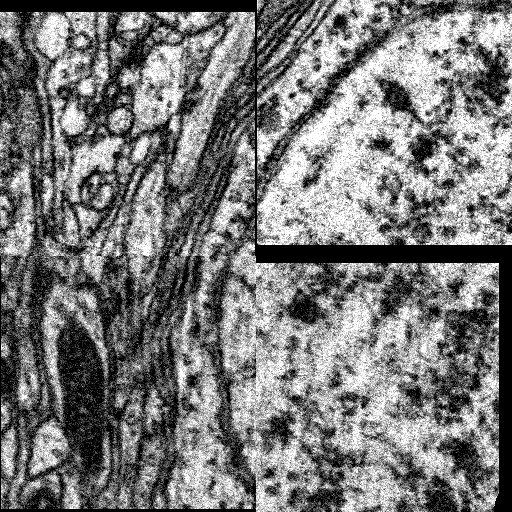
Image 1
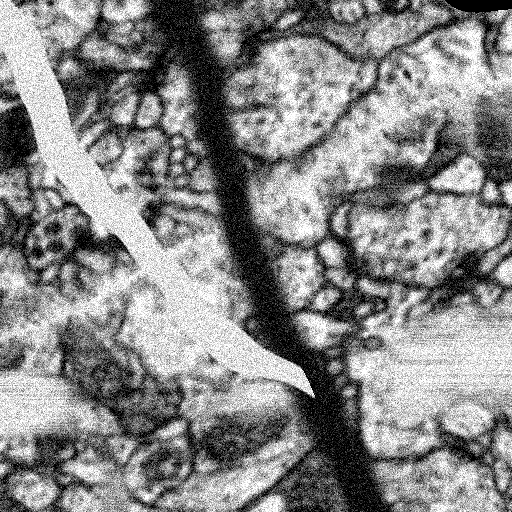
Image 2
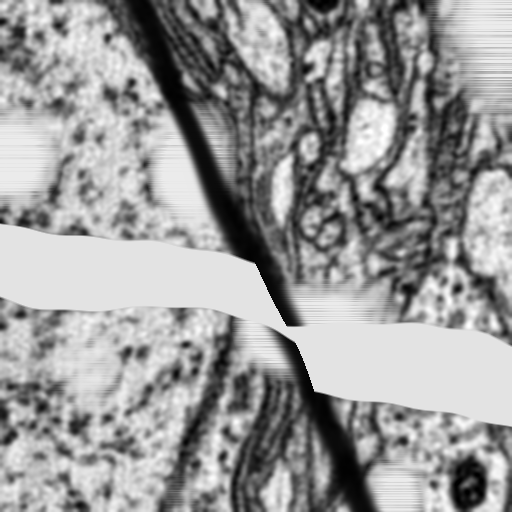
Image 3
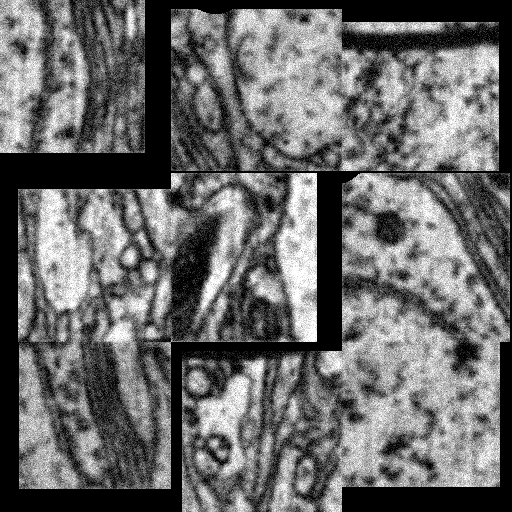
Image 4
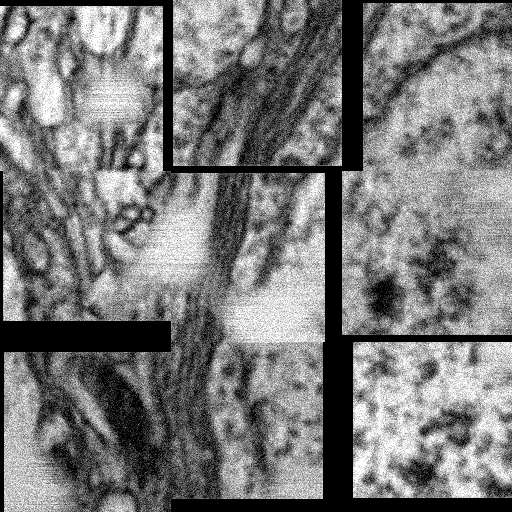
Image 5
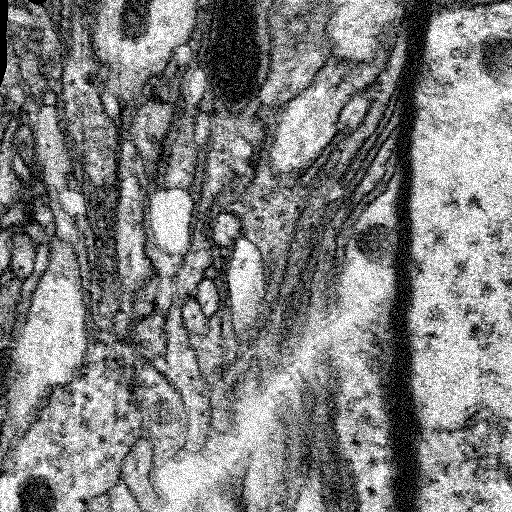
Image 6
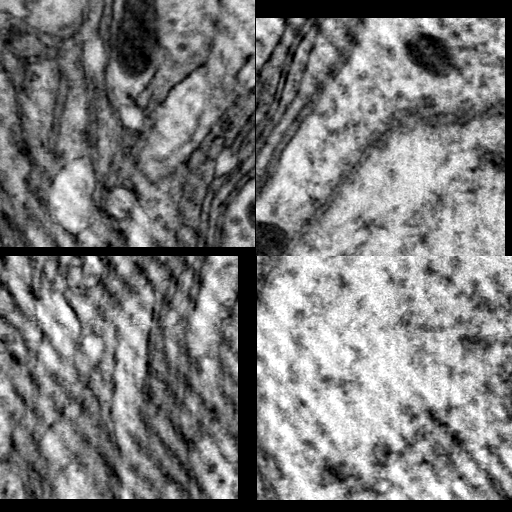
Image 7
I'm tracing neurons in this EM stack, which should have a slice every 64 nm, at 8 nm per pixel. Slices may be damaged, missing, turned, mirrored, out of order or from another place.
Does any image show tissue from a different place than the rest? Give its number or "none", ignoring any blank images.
2

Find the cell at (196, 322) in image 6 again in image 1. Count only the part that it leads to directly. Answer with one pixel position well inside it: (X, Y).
(90, 188)

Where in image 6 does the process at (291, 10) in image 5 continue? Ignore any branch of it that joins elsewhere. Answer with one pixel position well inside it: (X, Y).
(354, 115)

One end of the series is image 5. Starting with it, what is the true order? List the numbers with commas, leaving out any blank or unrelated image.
5, 4, 1, 7, 3, 6

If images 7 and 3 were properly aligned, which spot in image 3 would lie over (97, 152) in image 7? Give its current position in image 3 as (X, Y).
(352, 87)

